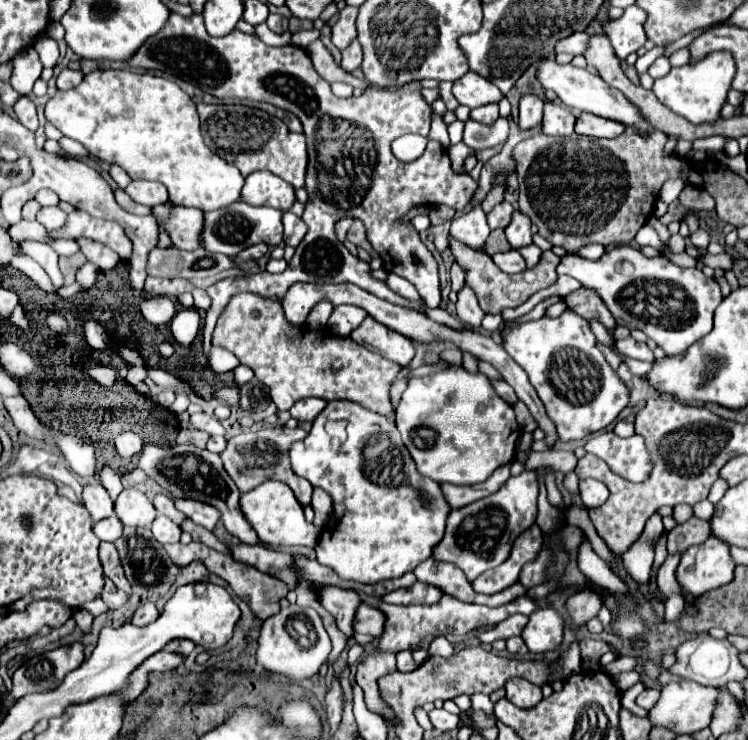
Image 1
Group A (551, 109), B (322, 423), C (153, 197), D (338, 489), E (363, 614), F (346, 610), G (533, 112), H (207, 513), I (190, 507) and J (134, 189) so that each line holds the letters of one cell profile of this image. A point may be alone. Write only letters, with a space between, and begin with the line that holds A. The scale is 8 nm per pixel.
A
B D
C J
E
F
G
H I

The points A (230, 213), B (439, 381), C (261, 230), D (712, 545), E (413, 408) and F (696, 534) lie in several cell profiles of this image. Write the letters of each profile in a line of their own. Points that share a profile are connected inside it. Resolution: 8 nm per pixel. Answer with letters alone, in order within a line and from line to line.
A C
B E
D
F

